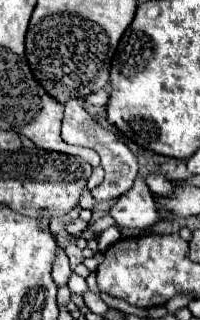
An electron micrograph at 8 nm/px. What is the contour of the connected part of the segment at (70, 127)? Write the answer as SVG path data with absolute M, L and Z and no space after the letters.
M69 100L65 104L65 116L63 116L63 128L61 128L61 138L67 144L75 144L75 146L85 146L85 148L93 148L99 156L101 156L101 166L105 170L105 178L103 182L91 190L91 196L95 200L113 200L119 198L121 194L125 194L131 186L133 180L137 176L137 158L135 154L129 150L129 146L125 142L121 142L113 132L101 128L101 124L91 118L83 106L79 104L79 100Z

